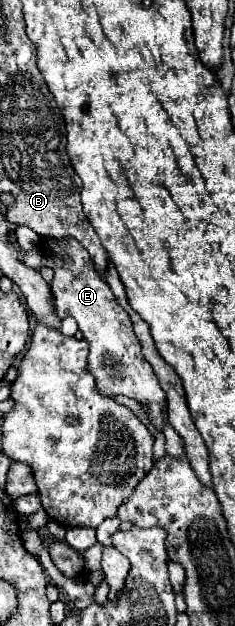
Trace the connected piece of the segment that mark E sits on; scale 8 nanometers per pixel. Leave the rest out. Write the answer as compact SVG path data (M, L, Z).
M48 237L46 241L54 243L48 247L48 253L50 253L50 259L54 261L54 279L50 285L56 299L56 313L62 319L74 317L78 321L78 327L90 345L88 371L96 377L98 393L102 393L104 397L126 395L136 399L138 403L148 407L152 425L158 431L162 431L164 411L166 411L166 393L158 385L152 365L142 355L142 347L138 337L132 331L128 313L120 309L116 297L112 297L108 283L96 271L94 261L74 237L66 237L62 241Z

